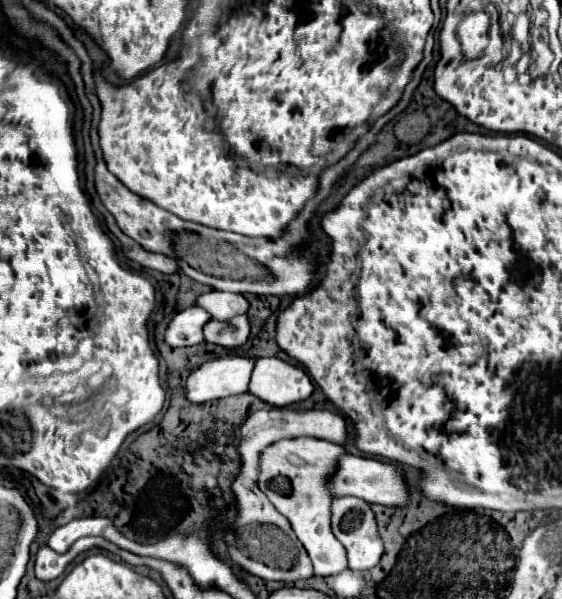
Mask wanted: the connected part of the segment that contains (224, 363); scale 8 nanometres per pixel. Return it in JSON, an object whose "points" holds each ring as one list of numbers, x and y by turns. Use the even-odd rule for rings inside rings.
{"points":[[231,356,205,362,187,378,187,398,191,402,209,402,249,390,257,358]]}

